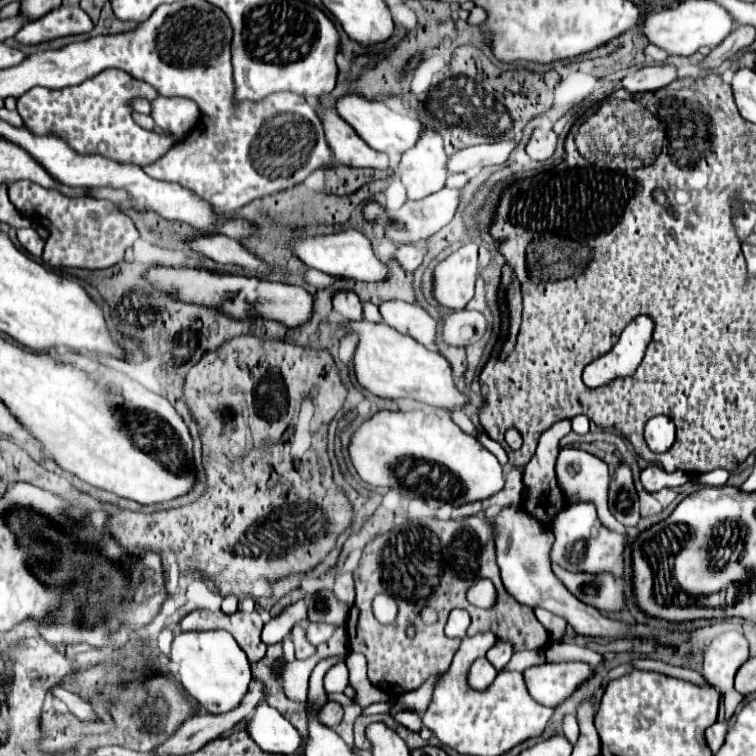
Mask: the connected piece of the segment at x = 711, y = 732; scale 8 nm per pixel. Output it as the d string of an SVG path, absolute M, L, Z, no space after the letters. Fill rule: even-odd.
M715 723L715 725L711 725L711 727L705 731L707 745L709 745L709 749L711 749L713 753L717 753L717 751L721 749L721 745L725 743L725 731L727 731L725 723Z

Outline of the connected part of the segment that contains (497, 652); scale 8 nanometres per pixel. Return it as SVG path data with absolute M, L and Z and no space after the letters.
M497 641L497 643L487 651L487 659L489 659L491 665L499 671L499 669L503 669L503 667L507 665L507 661L511 659L511 653L513 653L513 649L511 649L509 643Z

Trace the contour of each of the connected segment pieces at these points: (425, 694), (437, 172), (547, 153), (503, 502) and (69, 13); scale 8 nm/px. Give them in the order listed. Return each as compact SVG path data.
M433 675L433 677L429 677L429 681L421 689L415 689L413 693L403 693L399 697L399 701L395 703L391 715L395 715L401 709L413 709L417 713L423 713L427 709L427 705L429 705L429 699L431 699L431 693L433 693L433 685L437 683L439 677L441 675Z
M425 129L417 143L401 155L399 177L407 189L407 199L423 199L445 187L447 155L437 131Z
M535 127L527 145L525 145L525 151L531 159L535 161L545 161L553 155L555 151L555 143L557 143L557 135L553 129L543 129L543 127Z
M509 467L507 473L505 473L505 487L501 489L501 493L497 493L495 497L489 497L481 503L475 503L475 507L479 505L481 509L485 507L509 507L509 505L515 505L515 507L521 507L525 499L525 485L523 485L523 473L521 469L513 469Z
M59 7L45 17L23 25L15 35L15 41L23 45L37 45L57 37L89 33L91 29L93 21L81 7Z

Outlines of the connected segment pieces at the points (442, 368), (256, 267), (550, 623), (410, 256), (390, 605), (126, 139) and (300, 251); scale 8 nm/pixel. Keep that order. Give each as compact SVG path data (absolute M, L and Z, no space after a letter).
M363 319L343 325L349 333L357 335L357 347L353 355L355 379L369 393L389 399L405 397L437 409L459 409L467 401L467 397L457 391L451 365L441 353L425 349L421 343L413 341L413 337L401 335L385 323L369 323Z
M225 235L197 237L189 245L197 253L203 253L217 263L239 263L251 271L265 271L265 263L259 257L251 255L243 245L239 245L239 241L231 237Z
M535 609L535 615L537 615L537 619L541 621L541 625L551 633L553 641L561 641L561 639L563 639L565 627L567 627L565 619L555 617L553 613L549 613L549 611L545 611L545 609Z
M403 245L393 253L393 259L399 263L399 267L403 271L415 271L421 261L423 261L423 251L419 247L411 247L411 245Z
M378 594L373 600L373 613L383 624L389 624L395 621L397 617L397 603L391 595Z
M105 69L75 87L63 87L57 91L29 89L18 99L17 111L31 133L61 137L79 155L97 153L113 161L145 167L163 157L163 153L167 153L171 147L155 147L155 133L149 131L147 135L153 135L153 139L149 139L151 143L145 143L145 139L141 143L135 143L135 131L143 129L137 127L131 117L129 101L133 97L145 97L147 101L153 101L157 93L153 87L135 81L123 71Z
M347 229L347 231L335 233L335 235L297 241L297 243L293 243L293 251L305 265L309 265L317 271L323 271L327 275L353 277L359 281L381 281L387 277L387 267L375 257L367 237L355 229Z

